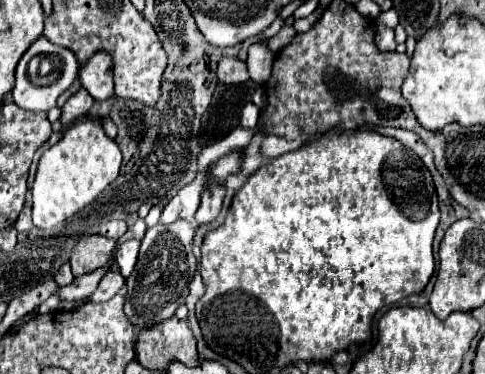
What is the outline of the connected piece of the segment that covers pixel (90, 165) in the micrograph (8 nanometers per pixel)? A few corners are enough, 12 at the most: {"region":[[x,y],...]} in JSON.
{"region":[[93,118],[39,158],[33,224],[53,228],[89,206],[121,170]]}

